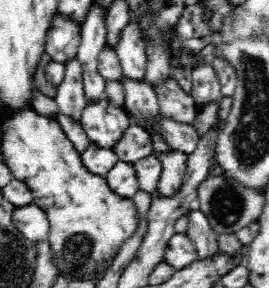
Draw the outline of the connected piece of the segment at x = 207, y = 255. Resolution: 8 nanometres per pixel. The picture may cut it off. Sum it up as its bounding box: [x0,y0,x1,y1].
[186,207,218,260]

